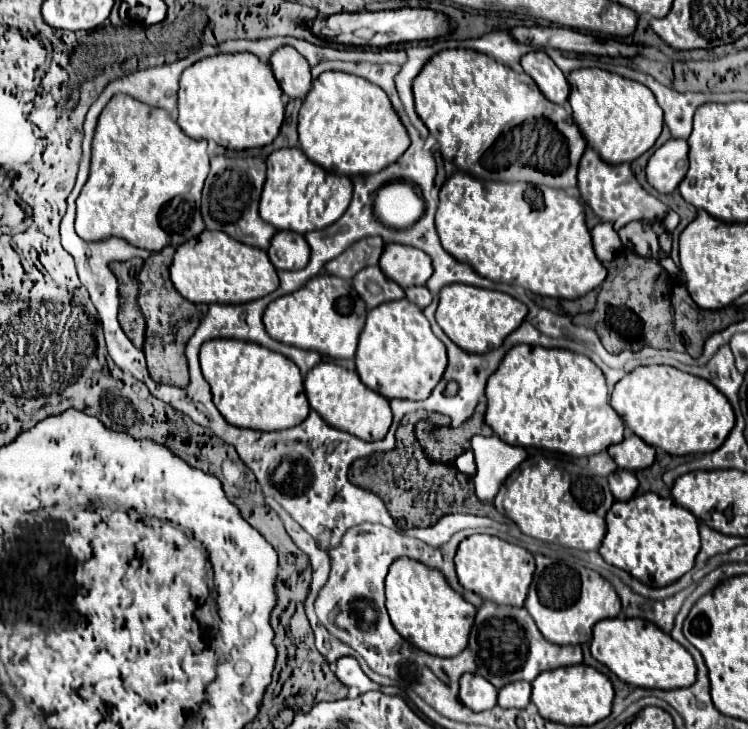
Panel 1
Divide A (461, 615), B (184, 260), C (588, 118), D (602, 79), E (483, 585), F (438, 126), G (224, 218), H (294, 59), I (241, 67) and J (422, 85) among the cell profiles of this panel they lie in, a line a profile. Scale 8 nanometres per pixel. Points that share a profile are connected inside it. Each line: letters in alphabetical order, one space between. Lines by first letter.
A
B
C D
E
F J
G
H
I

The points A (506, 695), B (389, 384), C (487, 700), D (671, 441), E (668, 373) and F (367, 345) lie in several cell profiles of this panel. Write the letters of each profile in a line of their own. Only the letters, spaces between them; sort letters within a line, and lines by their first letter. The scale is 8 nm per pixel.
A
B F
C
D E

